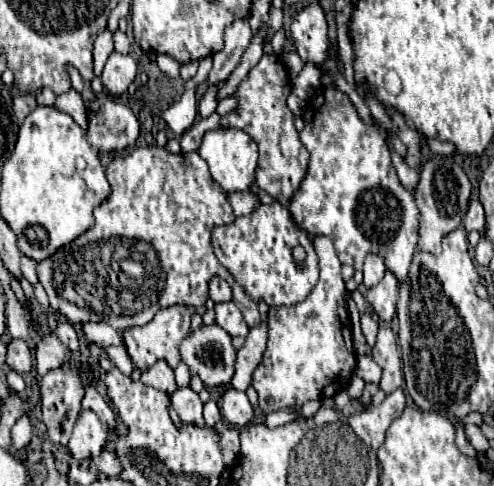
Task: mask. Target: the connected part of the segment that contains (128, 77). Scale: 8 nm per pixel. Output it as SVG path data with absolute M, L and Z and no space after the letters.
M114 51L108 57L100 79L112 95L122 95L128 89L128 85L134 81L136 71L138 71L138 63L130 55L122 55Z

